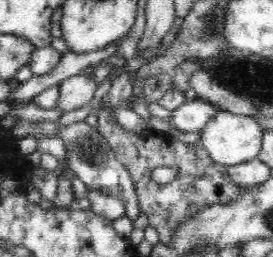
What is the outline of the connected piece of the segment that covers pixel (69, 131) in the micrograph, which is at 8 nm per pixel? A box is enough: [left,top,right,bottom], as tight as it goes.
[57,120,141,221]

